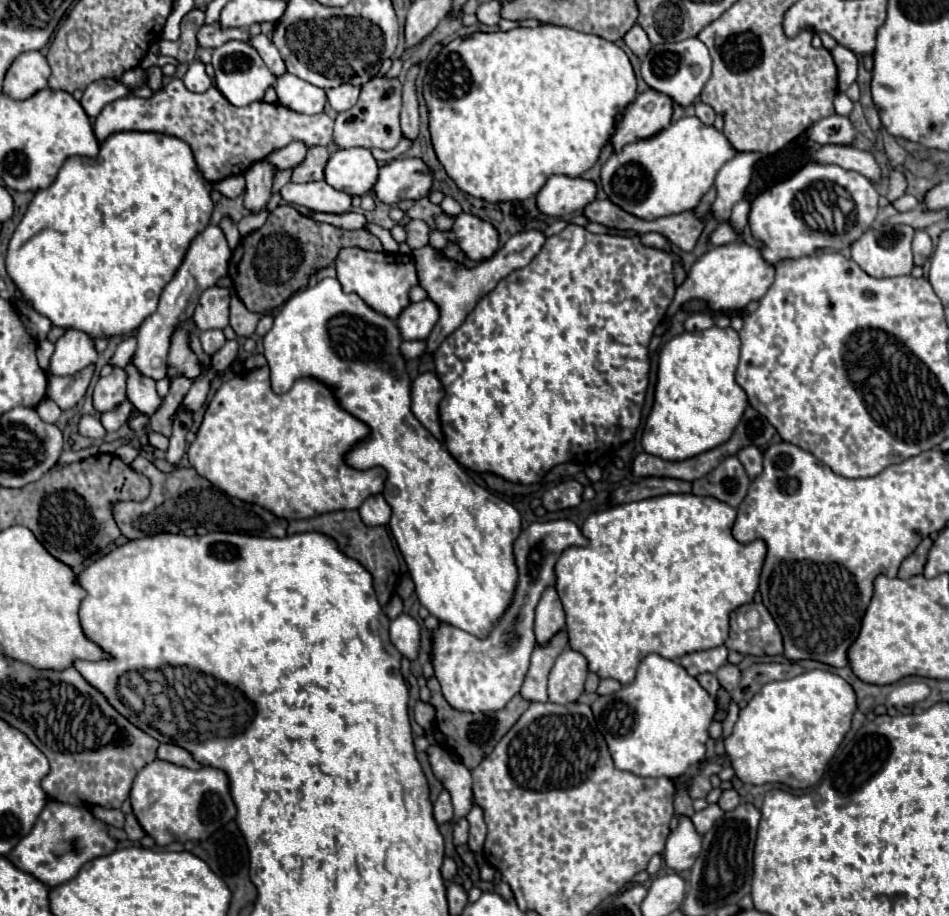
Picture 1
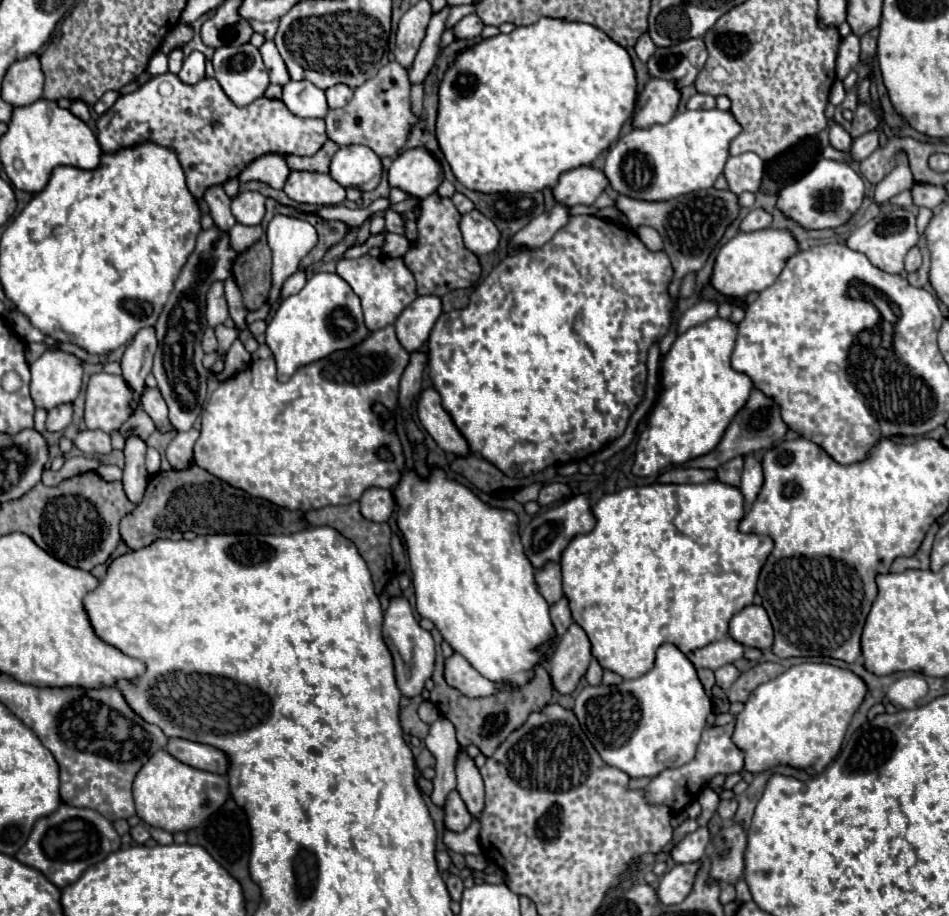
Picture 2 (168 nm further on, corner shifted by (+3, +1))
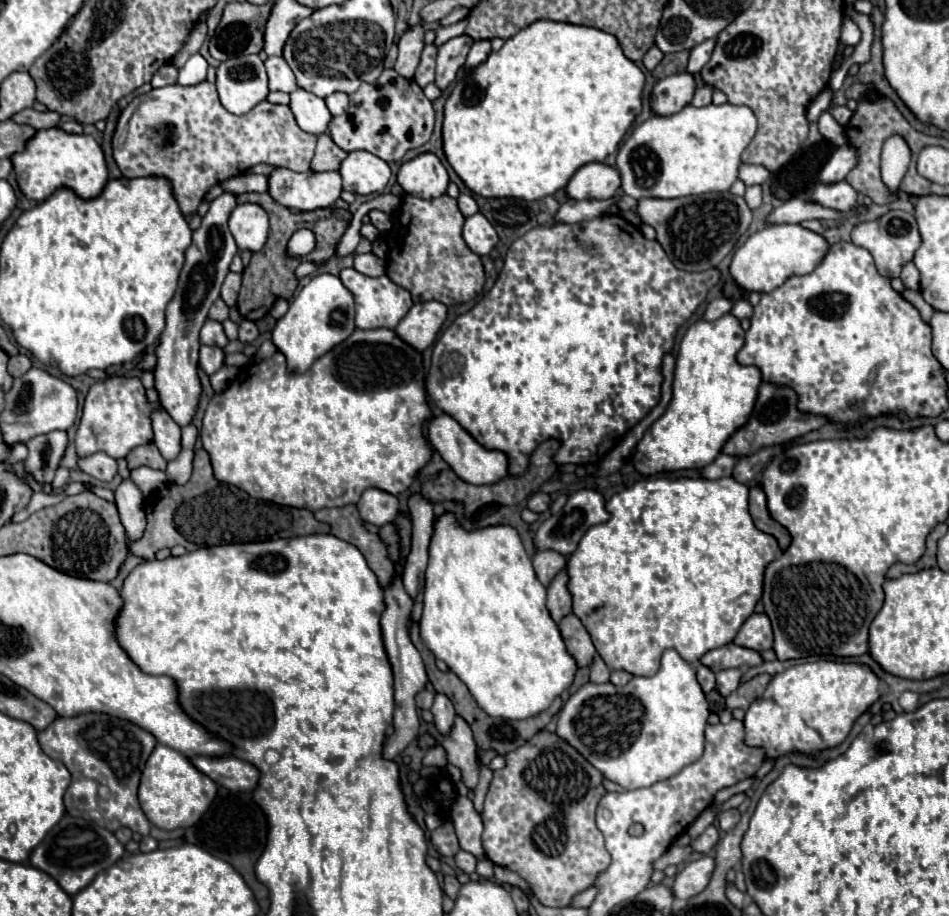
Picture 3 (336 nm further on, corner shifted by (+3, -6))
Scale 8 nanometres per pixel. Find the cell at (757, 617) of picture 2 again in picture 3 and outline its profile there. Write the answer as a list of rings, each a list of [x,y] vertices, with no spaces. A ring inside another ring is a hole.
[[[753,613],[737,631],[735,645],[753,649],[753,651],[767,651],[773,647],[773,631],[771,631],[771,623],[767,619],[765,613]]]

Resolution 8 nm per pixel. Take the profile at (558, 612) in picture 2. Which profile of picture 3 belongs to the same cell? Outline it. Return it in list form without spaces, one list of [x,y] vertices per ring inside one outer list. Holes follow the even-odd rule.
[[[561,571],[553,583],[547,587],[547,609],[555,623],[571,613],[571,595],[567,591],[567,573]]]

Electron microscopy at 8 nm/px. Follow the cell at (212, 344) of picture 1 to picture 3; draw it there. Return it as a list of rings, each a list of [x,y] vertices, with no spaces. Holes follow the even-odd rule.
[[[201,345],[201,359],[199,359],[199,367],[207,373],[213,375],[217,369],[223,367],[223,351],[219,347],[211,347],[211,345]]]

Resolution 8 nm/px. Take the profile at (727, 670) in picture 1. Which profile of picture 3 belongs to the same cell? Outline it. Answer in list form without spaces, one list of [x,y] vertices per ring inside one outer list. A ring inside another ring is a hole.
[[[727,669],[727,671],[719,671],[717,673],[717,691],[727,697],[729,693],[733,693],[741,683],[741,671],[739,669]]]

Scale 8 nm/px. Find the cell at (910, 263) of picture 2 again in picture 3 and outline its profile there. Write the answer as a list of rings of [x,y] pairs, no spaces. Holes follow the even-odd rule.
[[[907,263],[901,271],[901,281],[905,283],[907,289],[919,289],[919,271],[915,263]]]

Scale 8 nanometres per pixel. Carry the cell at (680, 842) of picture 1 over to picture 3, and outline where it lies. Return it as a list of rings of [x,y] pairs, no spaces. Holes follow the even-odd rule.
[[[709,825],[693,843],[691,843],[691,849],[695,851],[695,853],[703,853],[703,855],[707,855],[713,847],[715,847],[715,843],[717,843],[717,839],[719,839],[719,831],[713,827],[713,825]]]

